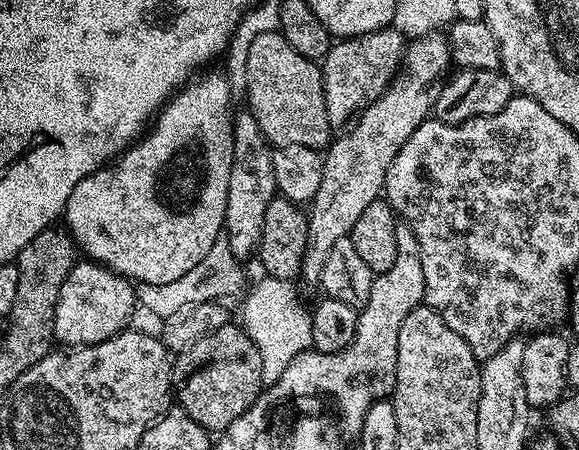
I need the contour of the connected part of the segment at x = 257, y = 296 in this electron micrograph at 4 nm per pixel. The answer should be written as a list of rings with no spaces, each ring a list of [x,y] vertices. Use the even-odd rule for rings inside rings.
[[[273,276],[260,277],[260,281],[253,285],[246,296],[241,308],[241,327],[247,333],[259,350],[260,374],[264,383],[270,384],[278,380],[283,370],[297,357],[298,353],[308,351],[313,345],[313,335],[311,334],[312,315],[301,306],[297,298],[297,287],[292,281],[275,279]]]

